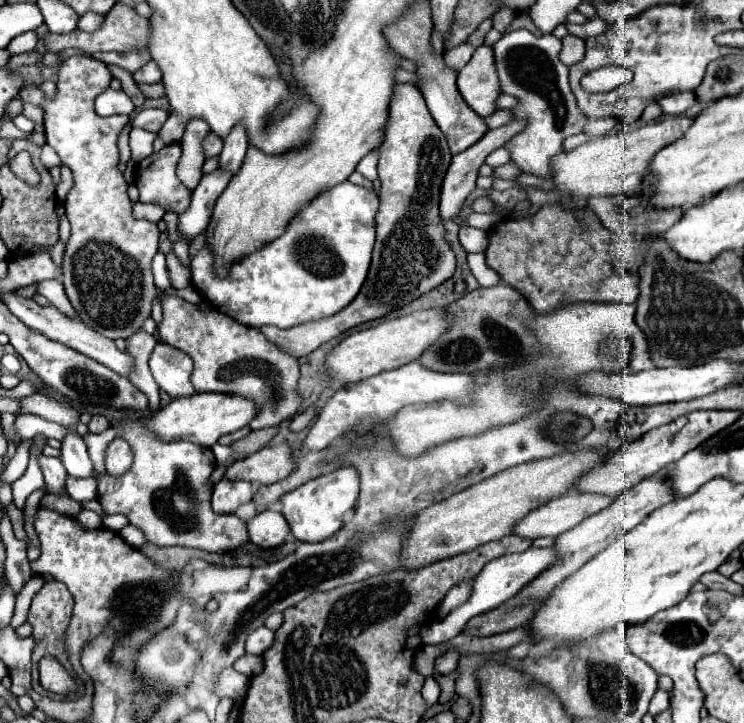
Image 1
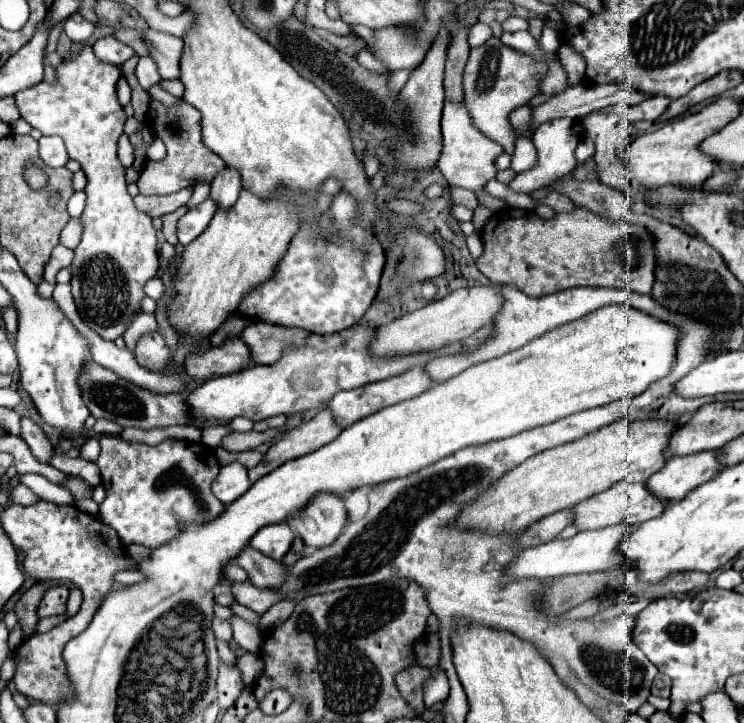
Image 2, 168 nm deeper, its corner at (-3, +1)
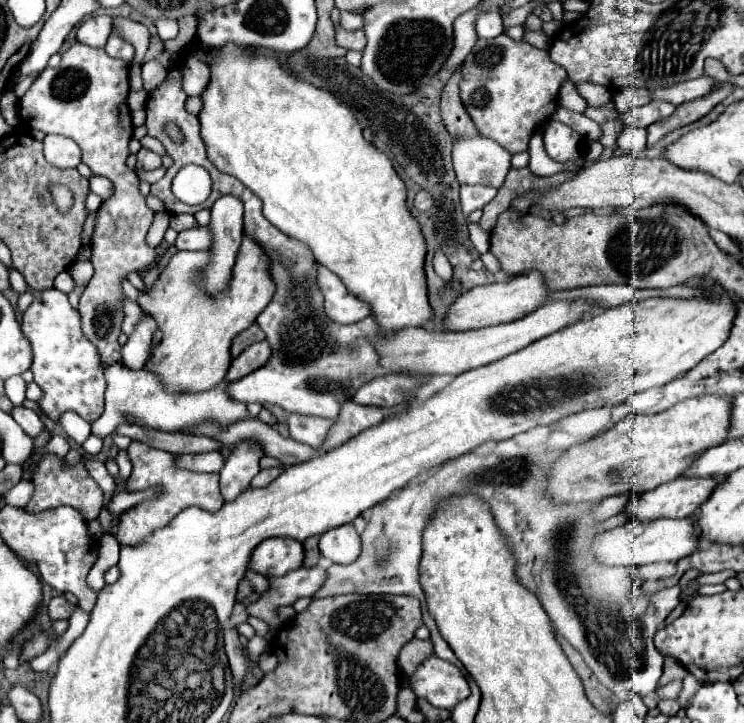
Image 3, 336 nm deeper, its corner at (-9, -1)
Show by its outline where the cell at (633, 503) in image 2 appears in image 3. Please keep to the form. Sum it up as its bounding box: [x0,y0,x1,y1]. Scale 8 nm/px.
[627,477,721,521]

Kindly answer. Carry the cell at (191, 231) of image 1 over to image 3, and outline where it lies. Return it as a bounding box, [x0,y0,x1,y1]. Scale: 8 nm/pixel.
[175,227,211,251]

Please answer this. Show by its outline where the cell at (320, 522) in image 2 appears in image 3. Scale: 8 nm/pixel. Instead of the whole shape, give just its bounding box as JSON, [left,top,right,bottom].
[319,525,361,565]

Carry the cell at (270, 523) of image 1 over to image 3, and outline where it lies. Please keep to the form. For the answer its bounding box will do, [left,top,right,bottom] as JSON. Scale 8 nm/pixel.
[249,537,303,577]

